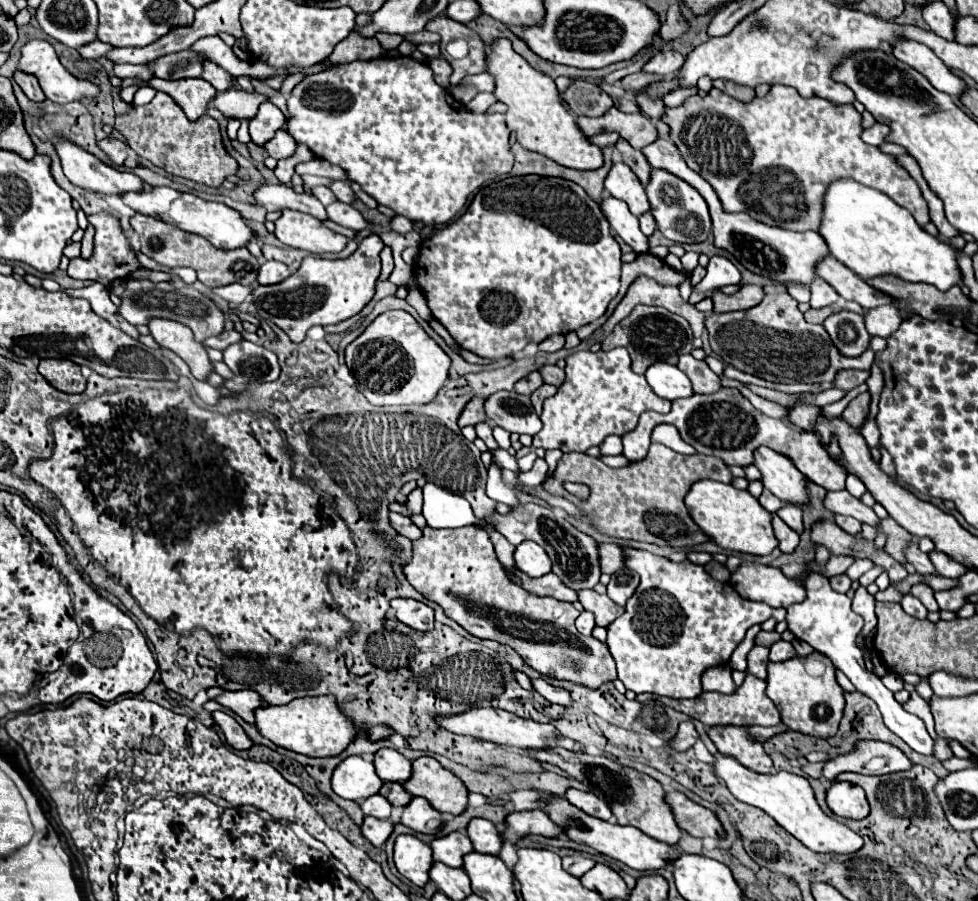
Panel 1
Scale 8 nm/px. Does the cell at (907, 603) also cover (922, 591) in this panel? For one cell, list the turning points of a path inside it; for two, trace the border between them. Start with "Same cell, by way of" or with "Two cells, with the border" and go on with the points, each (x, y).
Two cells, with the border (910, 593), (923, 603), (923, 606), (927, 608), (928, 612)

